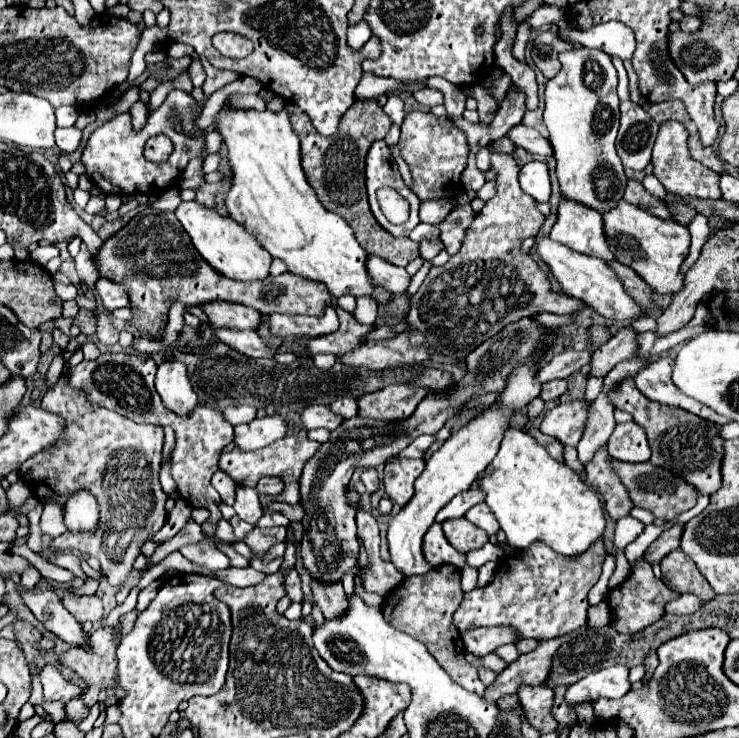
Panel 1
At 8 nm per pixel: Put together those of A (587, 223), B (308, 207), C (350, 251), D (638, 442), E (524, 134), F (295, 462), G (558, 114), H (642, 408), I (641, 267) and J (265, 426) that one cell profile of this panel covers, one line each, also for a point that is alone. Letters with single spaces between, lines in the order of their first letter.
A
B C
D
E
F
G
H
I
J

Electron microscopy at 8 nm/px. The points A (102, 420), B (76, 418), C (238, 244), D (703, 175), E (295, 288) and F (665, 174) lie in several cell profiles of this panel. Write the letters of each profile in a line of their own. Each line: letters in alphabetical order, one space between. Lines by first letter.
A B
C
D F
E

